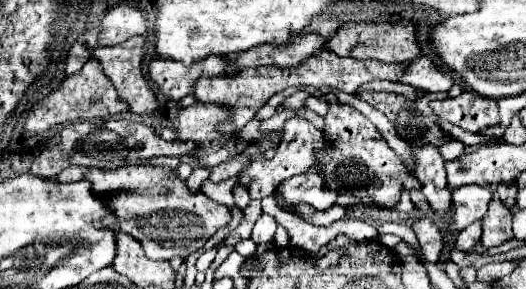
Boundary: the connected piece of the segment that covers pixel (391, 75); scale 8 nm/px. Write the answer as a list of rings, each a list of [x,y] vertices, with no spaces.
[[[387,63],[379,65],[379,79],[387,79],[387,81],[393,81],[393,83],[399,83],[403,73],[405,73],[405,65],[387,65]]]

